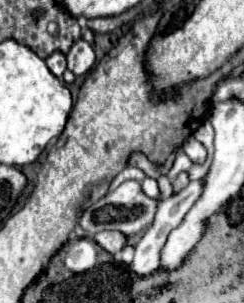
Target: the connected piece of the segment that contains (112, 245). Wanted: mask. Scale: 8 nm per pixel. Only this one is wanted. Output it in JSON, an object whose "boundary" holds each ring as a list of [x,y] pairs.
{"boundary":[[[101,231],[95,235],[95,241],[109,253],[119,253],[127,245],[127,237],[117,231]]]}

